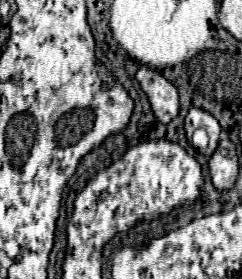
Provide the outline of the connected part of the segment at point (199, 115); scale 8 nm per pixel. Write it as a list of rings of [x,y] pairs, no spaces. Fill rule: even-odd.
[[[190,108],[188,116],[186,116],[184,128],[186,128],[188,140],[192,140],[192,132],[194,132],[196,128],[204,128],[204,130],[208,132],[208,138],[210,138],[208,148],[204,150],[204,154],[206,154],[206,156],[212,156],[212,154],[214,154],[214,150],[218,148],[218,136],[220,136],[220,130],[222,130],[222,128],[220,128],[218,120],[216,120],[210,112],[200,110],[200,108]]]

